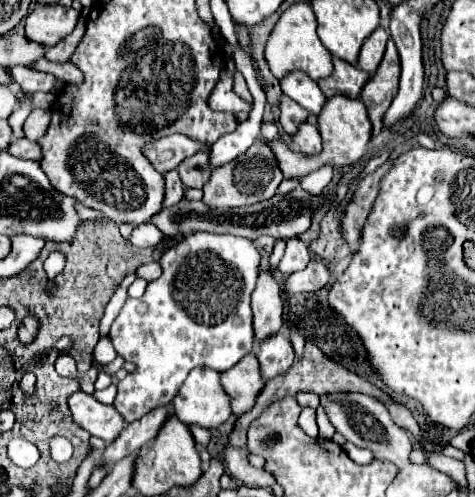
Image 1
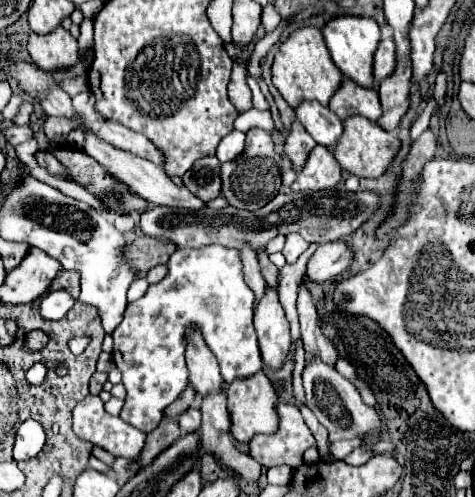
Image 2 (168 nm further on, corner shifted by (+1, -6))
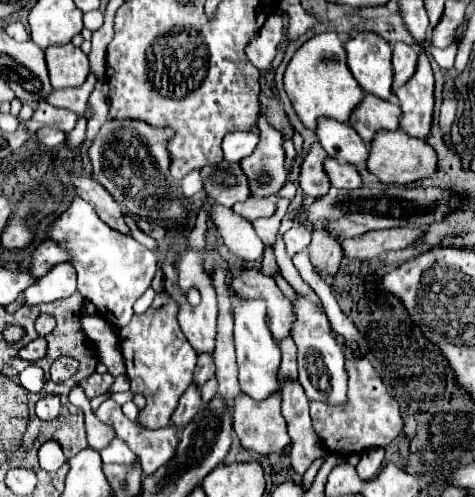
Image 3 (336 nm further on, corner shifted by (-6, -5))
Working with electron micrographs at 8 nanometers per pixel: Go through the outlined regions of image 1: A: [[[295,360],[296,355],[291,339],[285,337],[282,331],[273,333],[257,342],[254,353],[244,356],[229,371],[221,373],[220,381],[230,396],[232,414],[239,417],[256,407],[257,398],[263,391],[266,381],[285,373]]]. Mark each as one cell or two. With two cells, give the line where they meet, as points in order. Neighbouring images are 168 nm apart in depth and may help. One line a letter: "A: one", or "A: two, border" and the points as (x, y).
A: two, border (255, 352), (261, 376), (265, 381)

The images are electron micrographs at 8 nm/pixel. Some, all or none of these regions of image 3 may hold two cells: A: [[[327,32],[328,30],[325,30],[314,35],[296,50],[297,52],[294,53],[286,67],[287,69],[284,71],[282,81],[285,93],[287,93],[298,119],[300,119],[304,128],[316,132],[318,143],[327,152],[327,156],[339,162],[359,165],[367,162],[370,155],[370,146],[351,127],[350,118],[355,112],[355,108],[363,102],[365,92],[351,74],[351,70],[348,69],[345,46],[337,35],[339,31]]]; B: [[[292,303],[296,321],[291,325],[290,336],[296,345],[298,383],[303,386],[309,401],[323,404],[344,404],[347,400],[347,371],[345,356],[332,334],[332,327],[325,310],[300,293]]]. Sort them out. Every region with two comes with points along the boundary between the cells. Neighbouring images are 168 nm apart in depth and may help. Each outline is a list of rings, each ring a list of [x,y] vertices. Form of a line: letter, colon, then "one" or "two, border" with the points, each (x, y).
A: two, border (349, 124), (323, 116), (317, 121), (316, 131)
B: one

